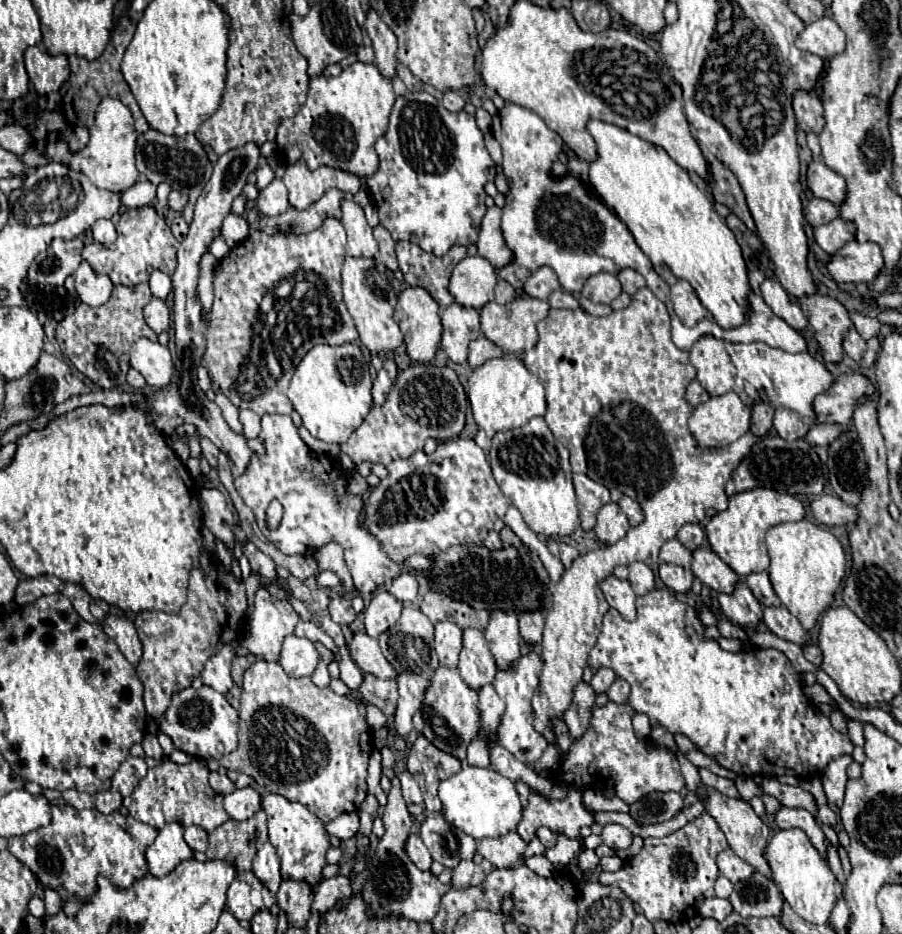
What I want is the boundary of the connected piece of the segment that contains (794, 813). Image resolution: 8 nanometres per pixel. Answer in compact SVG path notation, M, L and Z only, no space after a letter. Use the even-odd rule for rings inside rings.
M783 806L777 814L775 814L775 822L779 824L779 828L799 828L803 830L811 844L821 852L821 856L827 856L827 838L821 830L821 826L817 824L817 820L813 818L813 814L809 814L807 810L803 808L787 808Z

